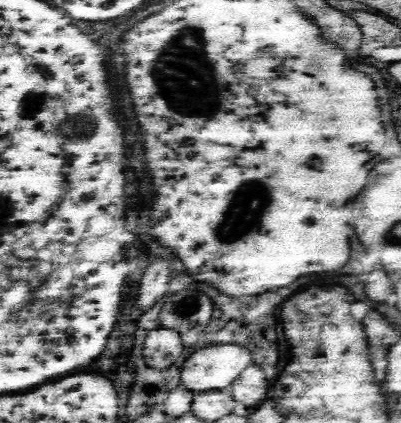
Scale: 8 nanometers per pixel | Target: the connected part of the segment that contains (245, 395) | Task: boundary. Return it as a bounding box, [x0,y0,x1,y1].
[233,365,269,407]

